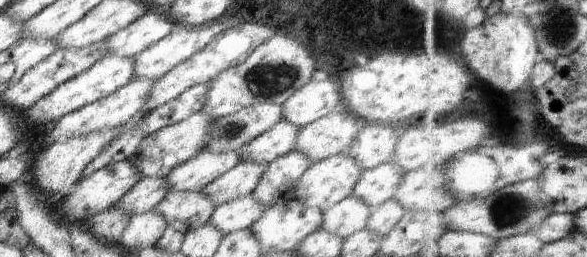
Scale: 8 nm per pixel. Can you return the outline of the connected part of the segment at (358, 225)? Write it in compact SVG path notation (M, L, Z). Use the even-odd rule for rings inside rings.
M352 196L344 198L323 213L322 229L345 240L367 227L371 208L361 199Z

